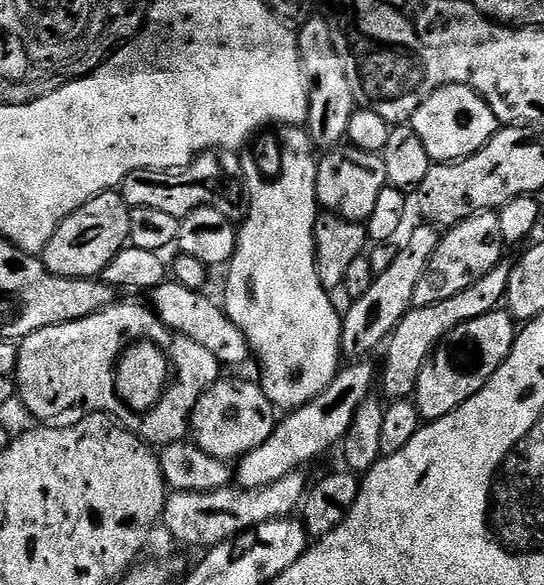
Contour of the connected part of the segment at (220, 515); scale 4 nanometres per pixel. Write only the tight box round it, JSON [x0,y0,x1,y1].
[162,469,310,547]

